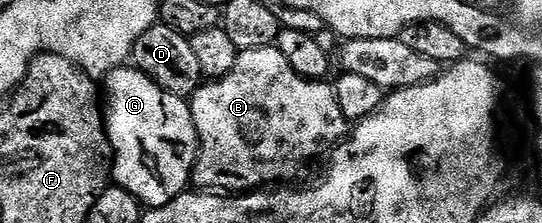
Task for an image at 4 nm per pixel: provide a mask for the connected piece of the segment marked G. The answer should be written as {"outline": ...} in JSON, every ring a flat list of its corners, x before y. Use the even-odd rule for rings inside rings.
{"outline":[[131,65,115,67,107,75,102,95,106,100,102,114,112,150,110,175,115,186,133,195,141,205,163,205,185,194,192,182,198,146,189,100,163,91]]}

